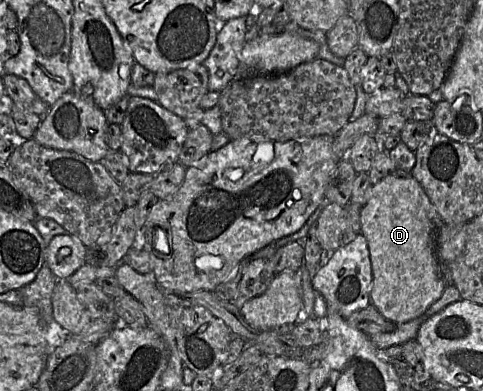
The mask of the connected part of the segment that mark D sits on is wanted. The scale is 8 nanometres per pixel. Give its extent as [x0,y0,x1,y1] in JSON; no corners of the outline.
[360,174,446,324]

